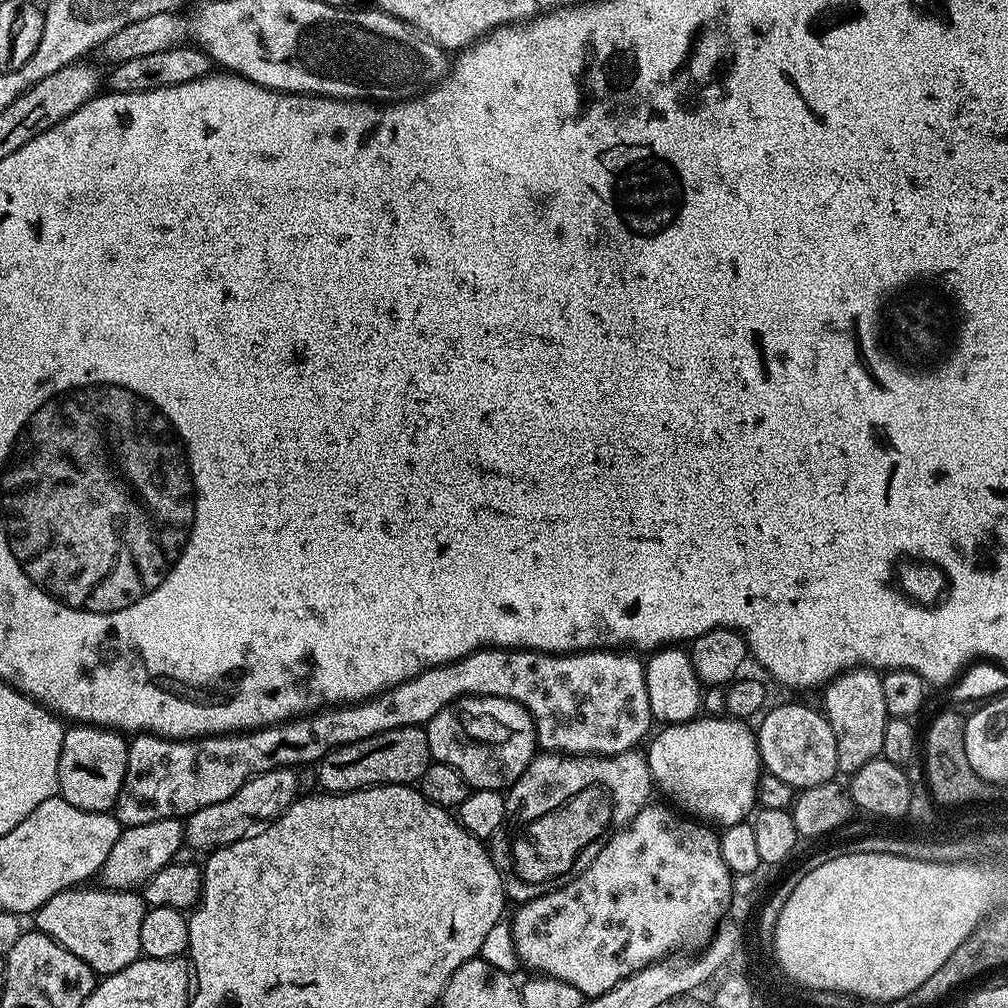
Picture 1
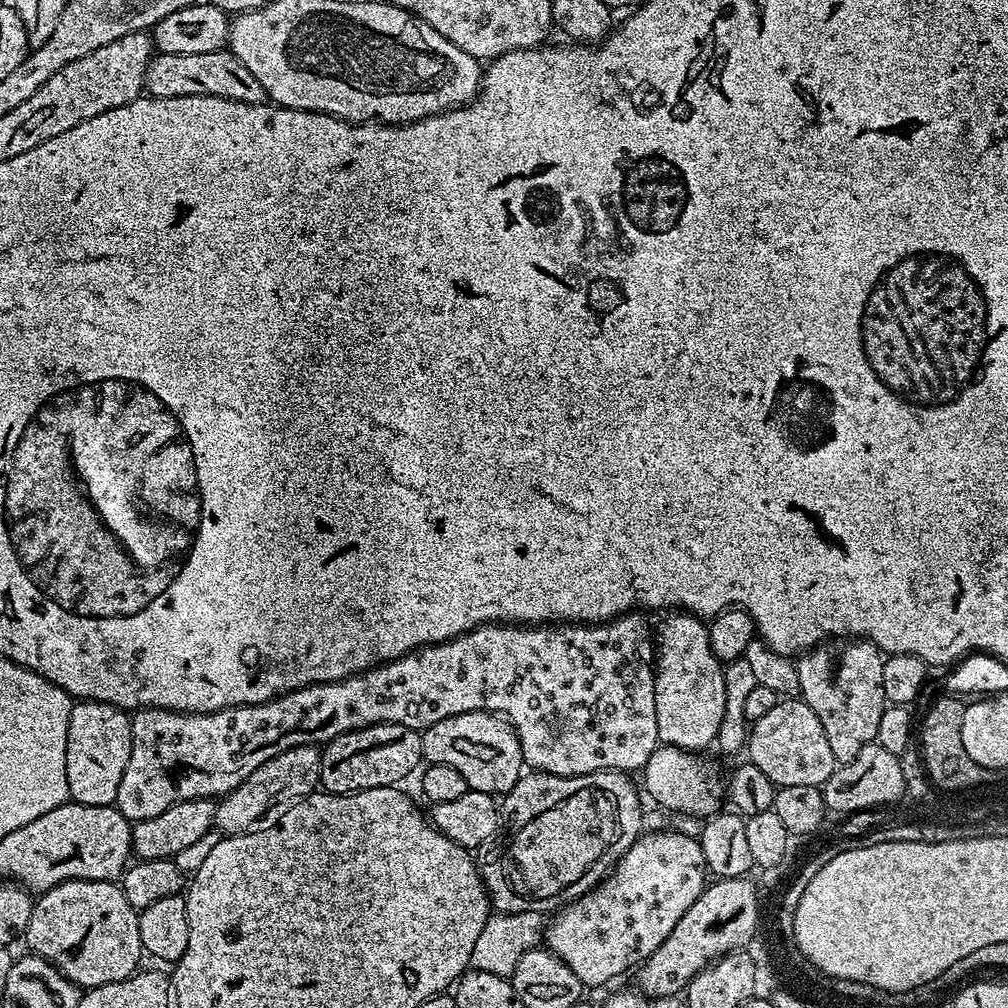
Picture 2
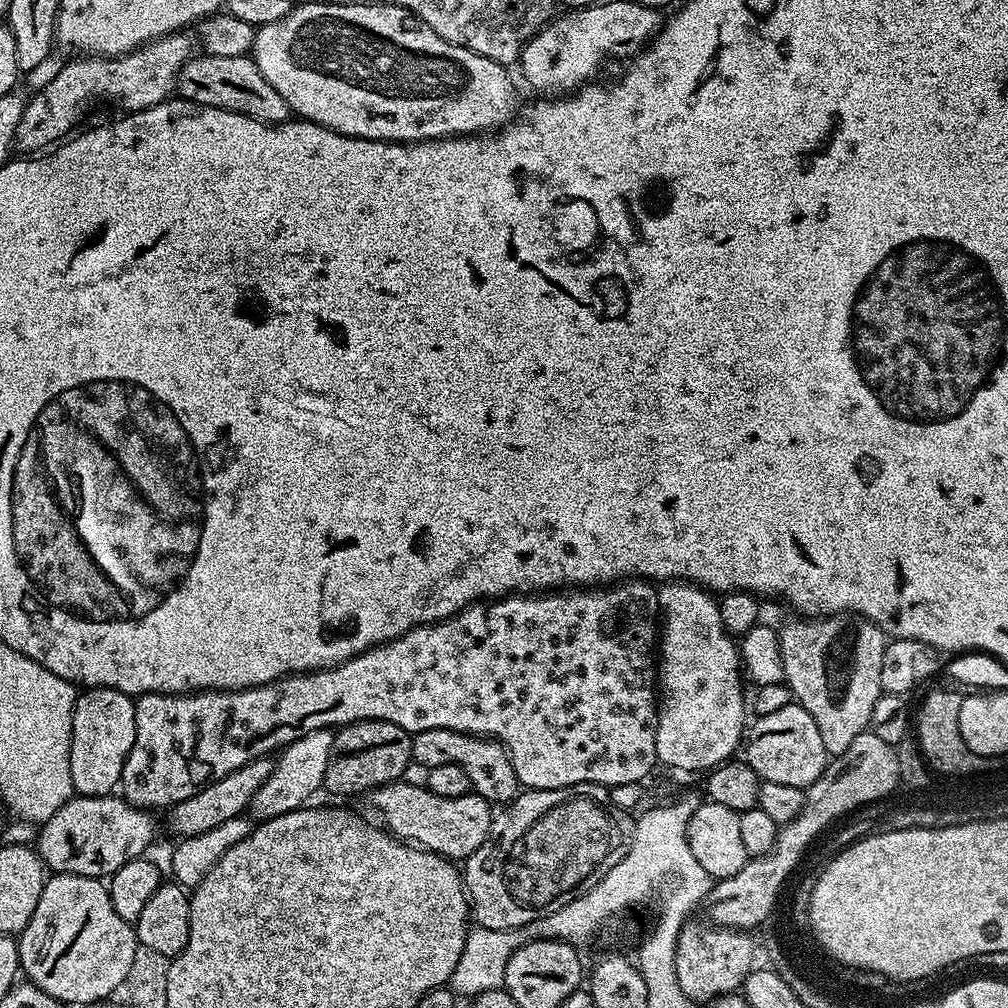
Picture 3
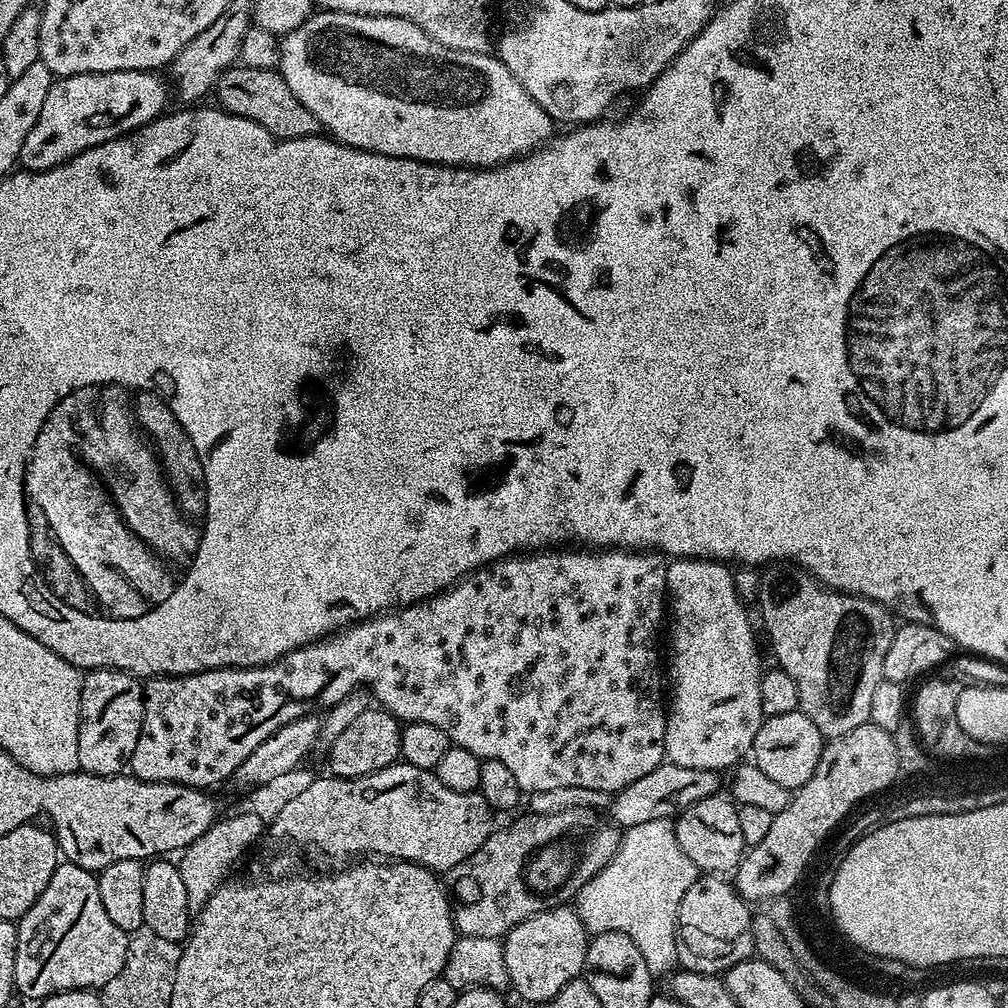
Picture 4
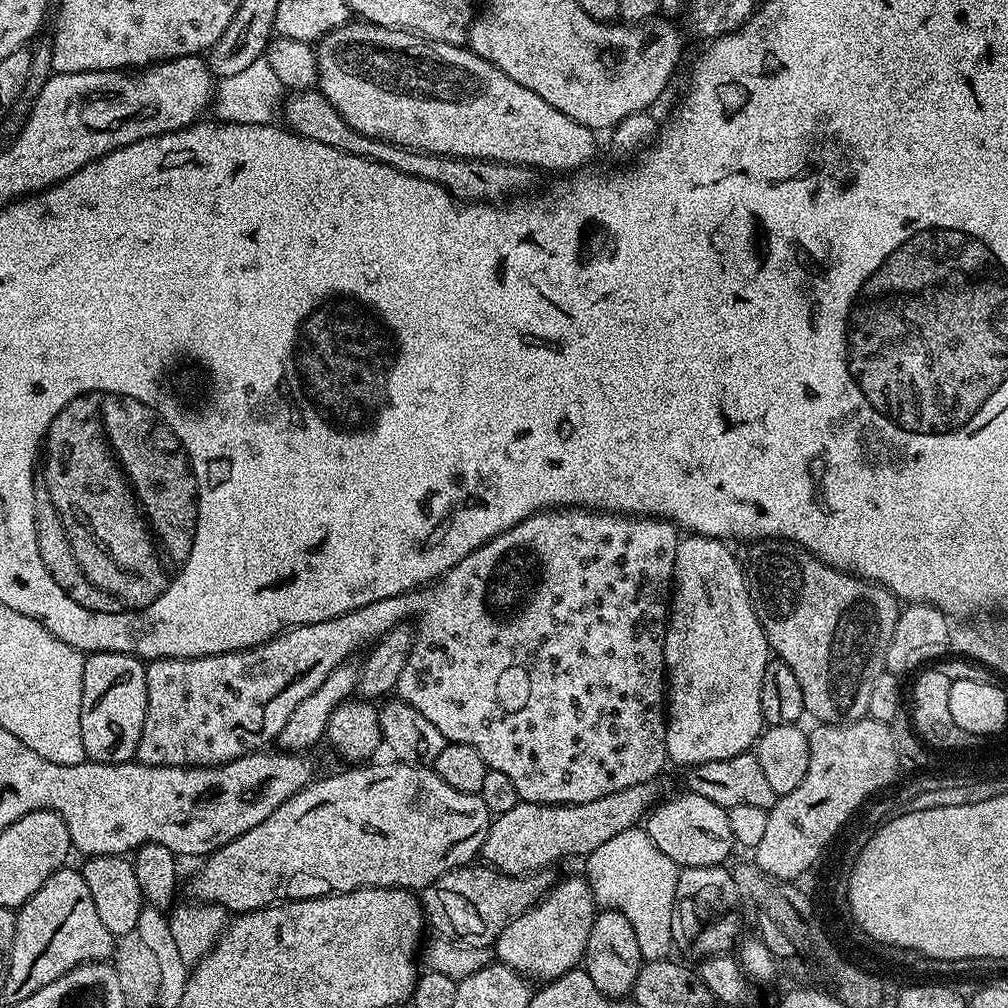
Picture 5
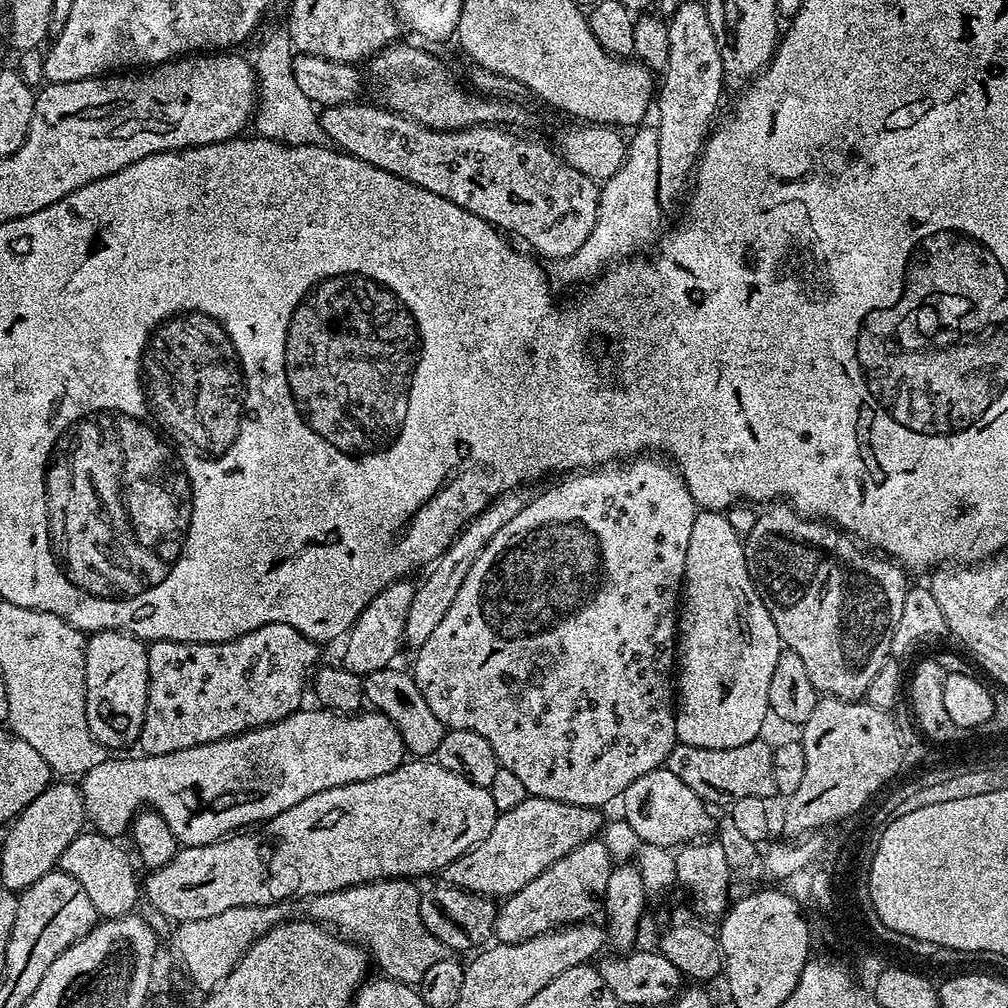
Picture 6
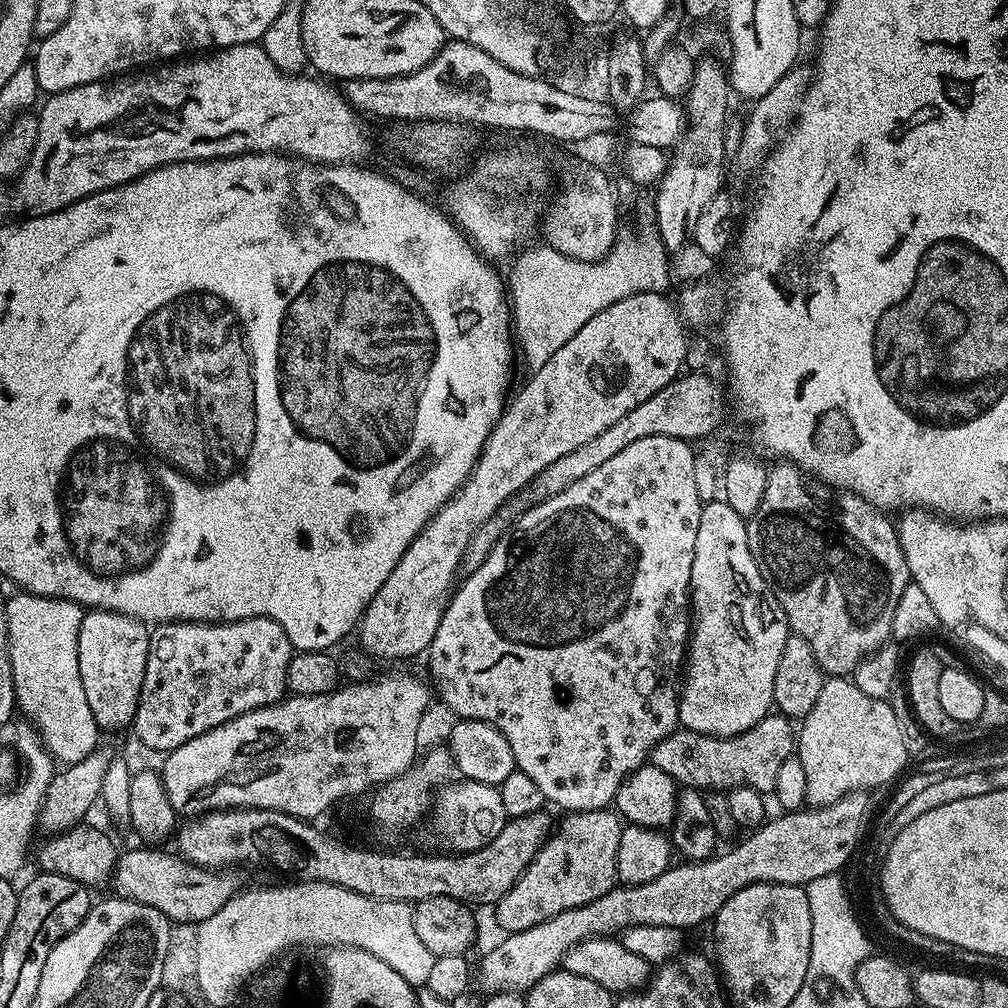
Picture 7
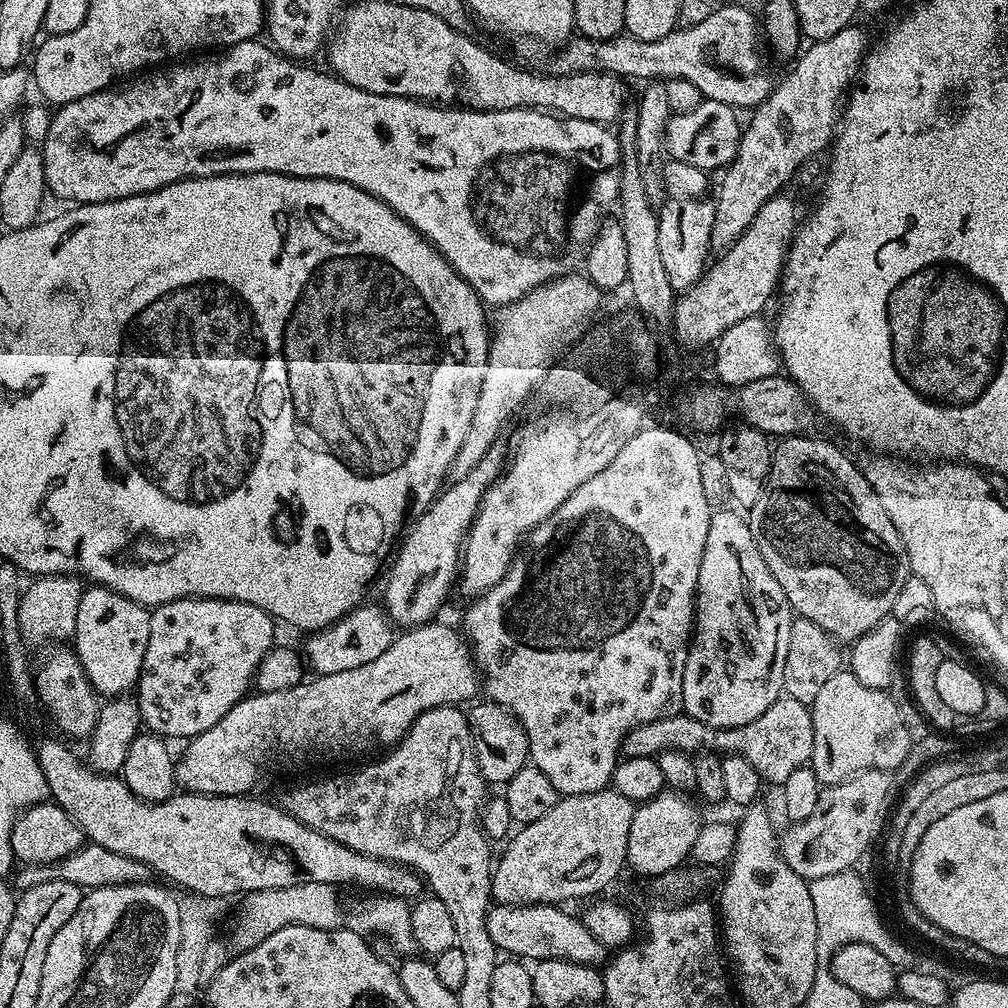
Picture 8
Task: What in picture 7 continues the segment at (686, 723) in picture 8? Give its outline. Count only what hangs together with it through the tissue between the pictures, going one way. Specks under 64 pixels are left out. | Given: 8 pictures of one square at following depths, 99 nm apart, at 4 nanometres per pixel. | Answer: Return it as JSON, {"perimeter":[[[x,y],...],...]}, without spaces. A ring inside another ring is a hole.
{"perimeter":[[[769,714],[750,730],[737,736],[707,736],[701,732],[677,730],[662,738],[652,751],[651,767],[662,770],[677,785],[701,790],[727,790],[743,784],[765,794],[775,793],[778,770],[794,754],[798,736],[787,716]]]}

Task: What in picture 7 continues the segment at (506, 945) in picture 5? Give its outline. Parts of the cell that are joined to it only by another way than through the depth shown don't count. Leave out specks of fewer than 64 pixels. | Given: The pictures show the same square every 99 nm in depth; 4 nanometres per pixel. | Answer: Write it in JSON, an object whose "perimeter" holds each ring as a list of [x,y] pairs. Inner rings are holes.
{"perimeter":[[[608,808],[569,812],[544,841],[524,872],[495,901],[496,920],[505,933],[533,928],[562,910],[582,906],[606,894],[617,883],[618,842],[625,825],[615,811]]]}

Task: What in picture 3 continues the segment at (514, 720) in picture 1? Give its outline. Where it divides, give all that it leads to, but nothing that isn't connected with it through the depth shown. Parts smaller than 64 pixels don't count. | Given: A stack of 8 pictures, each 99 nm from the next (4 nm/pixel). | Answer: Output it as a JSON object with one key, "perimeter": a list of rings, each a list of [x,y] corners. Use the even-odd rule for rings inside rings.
{"perimeter":[[[449,728],[422,730],[412,737],[412,758],[424,770],[447,764],[462,766],[462,770],[470,774],[472,792],[496,806],[510,804],[522,788],[514,774],[512,757],[508,751],[501,744],[483,736],[467,736],[464,732],[455,732]]]}

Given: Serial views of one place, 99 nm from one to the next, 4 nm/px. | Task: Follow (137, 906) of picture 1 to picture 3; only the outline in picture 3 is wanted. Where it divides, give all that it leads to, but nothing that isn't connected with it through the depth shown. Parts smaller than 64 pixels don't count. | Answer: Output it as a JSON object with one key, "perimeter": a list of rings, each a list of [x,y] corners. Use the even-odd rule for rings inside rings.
{"perimeter":[[[57,872],[45,879],[42,898],[38,898],[38,906],[34,906],[30,922],[19,933],[18,943],[20,972],[28,975],[25,976],[27,983],[46,990],[50,998],[59,1000],[64,1006],[96,1004],[106,999],[111,992],[119,993],[134,963],[138,947],[135,927],[114,911],[107,883],[94,876],[79,876],[73,872]]]}

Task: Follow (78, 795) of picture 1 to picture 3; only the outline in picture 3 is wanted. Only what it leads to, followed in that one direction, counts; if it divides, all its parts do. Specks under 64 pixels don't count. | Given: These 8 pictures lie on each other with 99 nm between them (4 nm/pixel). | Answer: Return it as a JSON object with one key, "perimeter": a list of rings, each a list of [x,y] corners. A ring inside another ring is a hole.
{"perimeter":[[[90,688],[76,697],[70,742],[70,778],[72,787],[81,796],[110,796],[117,791],[122,766],[134,746],[133,697],[113,688]]]}

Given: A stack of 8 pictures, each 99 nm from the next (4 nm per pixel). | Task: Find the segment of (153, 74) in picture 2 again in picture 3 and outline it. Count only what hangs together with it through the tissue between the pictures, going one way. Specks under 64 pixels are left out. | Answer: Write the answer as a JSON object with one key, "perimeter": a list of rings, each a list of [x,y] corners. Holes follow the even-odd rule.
{"perimeter":[[[207,54],[193,55],[180,67],[180,73],[176,76],[175,91],[185,100],[192,100],[202,106],[214,106],[218,110],[230,110],[243,116],[254,118],[263,124],[282,124],[289,119],[290,109],[286,98],[262,78],[262,70],[252,61],[251,55],[235,56],[234,58],[222,58],[221,56],[209,56]]]}

